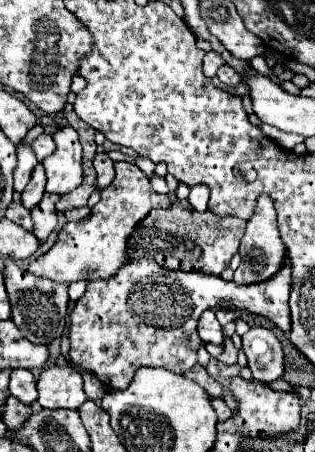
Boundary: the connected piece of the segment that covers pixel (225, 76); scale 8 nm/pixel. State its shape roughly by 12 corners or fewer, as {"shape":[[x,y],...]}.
{"shape":[[222,65],[216,75],[226,85],[238,85],[238,75],[230,65]]}

